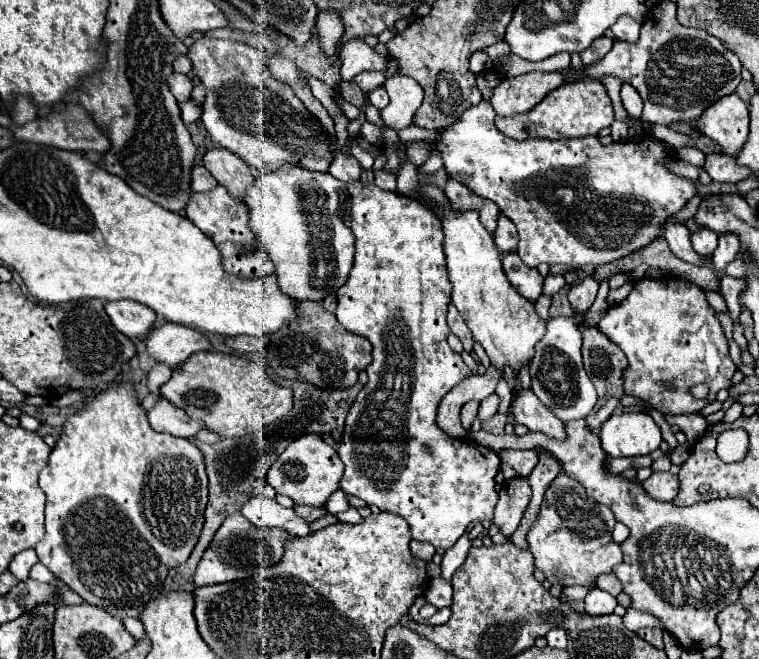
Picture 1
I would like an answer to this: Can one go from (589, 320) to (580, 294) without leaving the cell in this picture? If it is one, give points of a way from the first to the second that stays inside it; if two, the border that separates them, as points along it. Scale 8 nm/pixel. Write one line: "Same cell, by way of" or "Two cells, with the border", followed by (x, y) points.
Two cells, with the border (584, 314), (586, 314), (587, 311), (589, 311), (589, 308), (593, 305), (598, 293), (600, 282)

